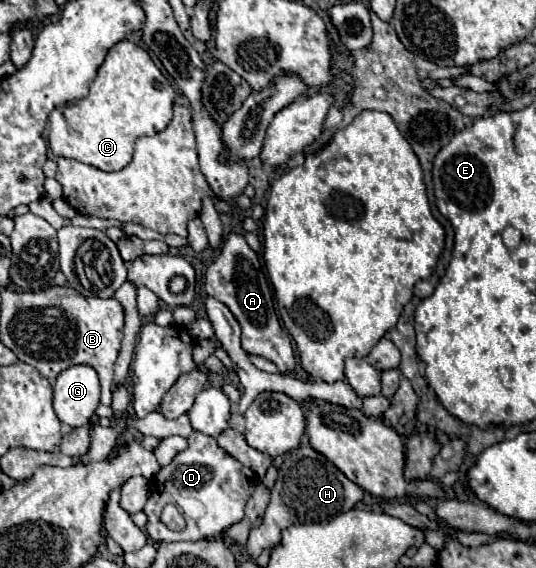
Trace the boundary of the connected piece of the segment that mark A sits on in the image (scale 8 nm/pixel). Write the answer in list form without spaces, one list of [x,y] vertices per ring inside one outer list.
[[[229,233],[219,257],[207,269],[205,291],[211,297],[225,303],[229,311],[235,315],[235,319],[243,329],[241,345],[249,355],[259,355],[269,361],[277,361],[277,367],[281,373],[291,373],[295,369],[297,361],[291,345],[291,335],[279,325],[279,319],[273,307],[273,289],[269,285],[267,275],[261,269],[257,253],[247,245],[243,235]]]

